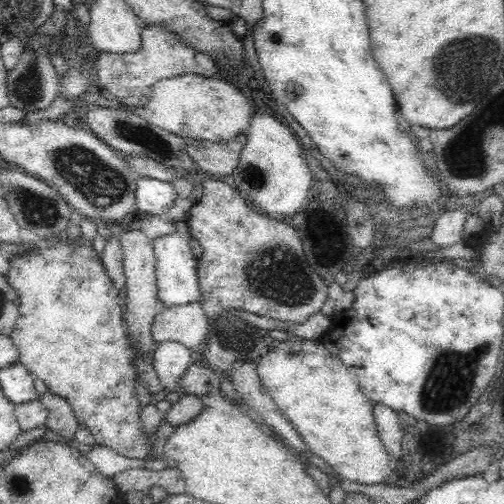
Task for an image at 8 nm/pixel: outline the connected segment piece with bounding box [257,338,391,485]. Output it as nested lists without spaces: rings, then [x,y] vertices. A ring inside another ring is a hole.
[[[290,339],[275,341],[257,363],[262,386],[280,412],[296,430],[307,448],[322,457],[340,476],[360,484],[380,484],[390,474],[390,455],[385,449],[373,417],[373,404],[362,392],[357,376],[330,352],[325,352],[316,341]]]

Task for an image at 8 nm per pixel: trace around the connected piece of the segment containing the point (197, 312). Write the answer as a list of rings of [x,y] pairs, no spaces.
[[[196,301],[160,309],[152,324],[156,343],[180,343],[195,350],[208,334],[208,316]]]

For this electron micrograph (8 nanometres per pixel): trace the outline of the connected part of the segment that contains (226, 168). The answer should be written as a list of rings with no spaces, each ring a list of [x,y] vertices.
[[[240,133],[236,138],[225,143],[185,138],[186,152],[195,162],[198,170],[221,178],[230,176],[234,168],[239,165],[241,150],[246,141],[246,133]]]

